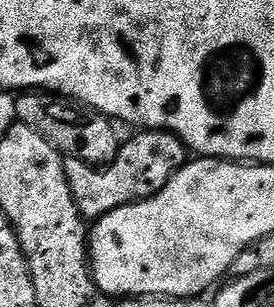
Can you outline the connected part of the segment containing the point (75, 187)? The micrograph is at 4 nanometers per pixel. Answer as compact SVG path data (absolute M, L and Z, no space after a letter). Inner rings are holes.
M140 130L132 135L136 136L121 143L114 162L103 170L97 170L93 165L73 156L65 159L66 182L85 221L95 222L108 212L158 194L158 190L162 190L162 186L166 186L166 182L170 182L172 175L183 168L189 159L189 149L171 132Z

